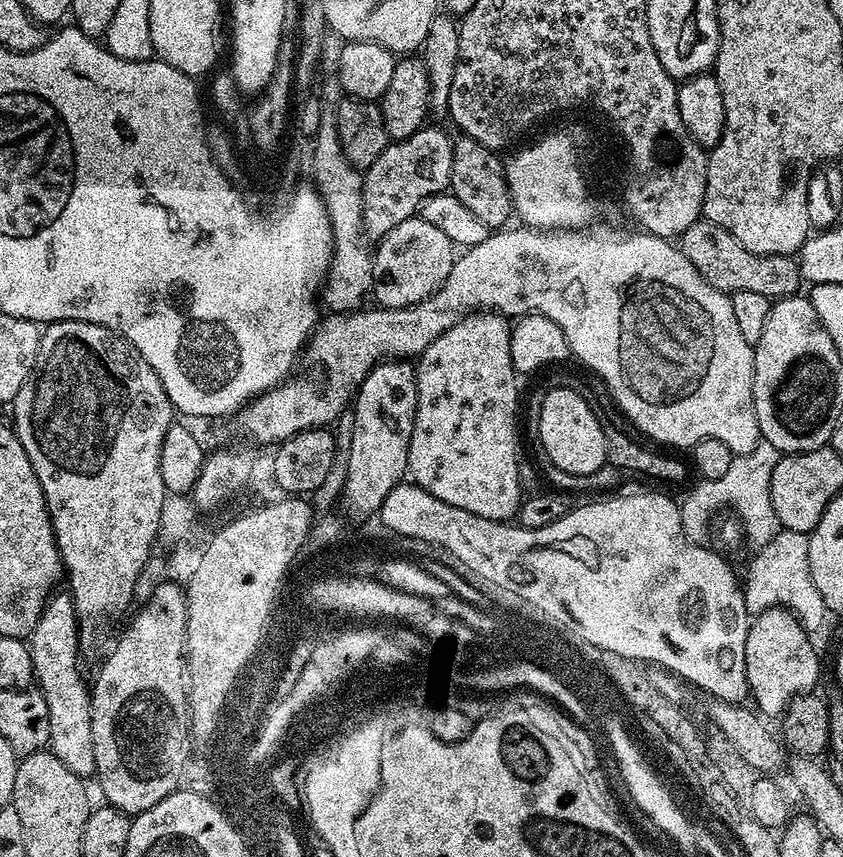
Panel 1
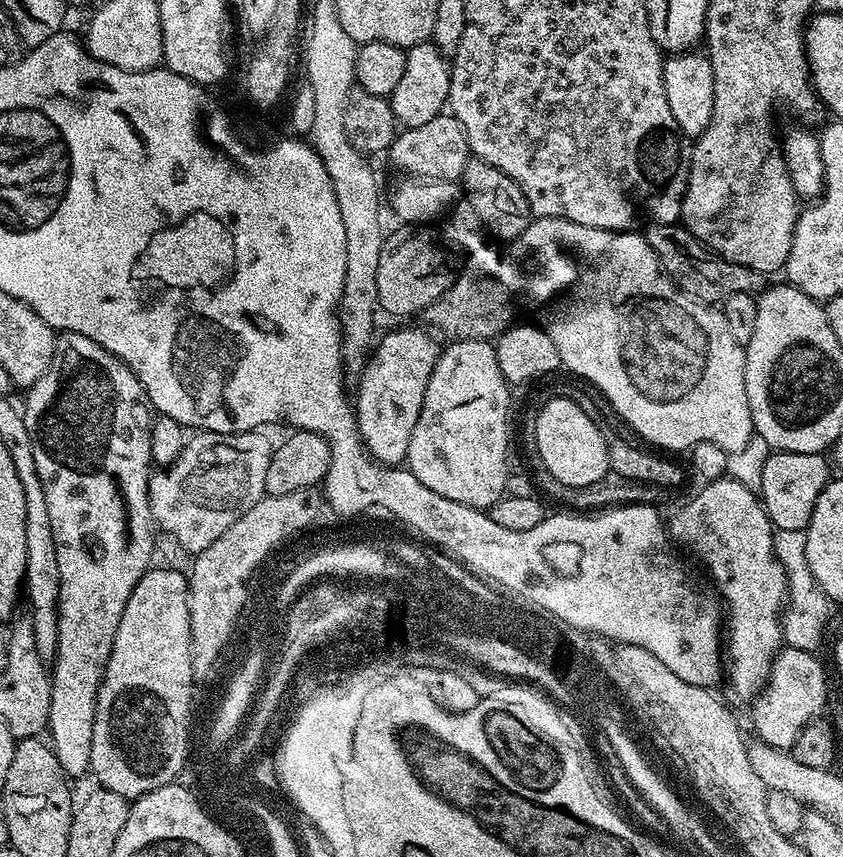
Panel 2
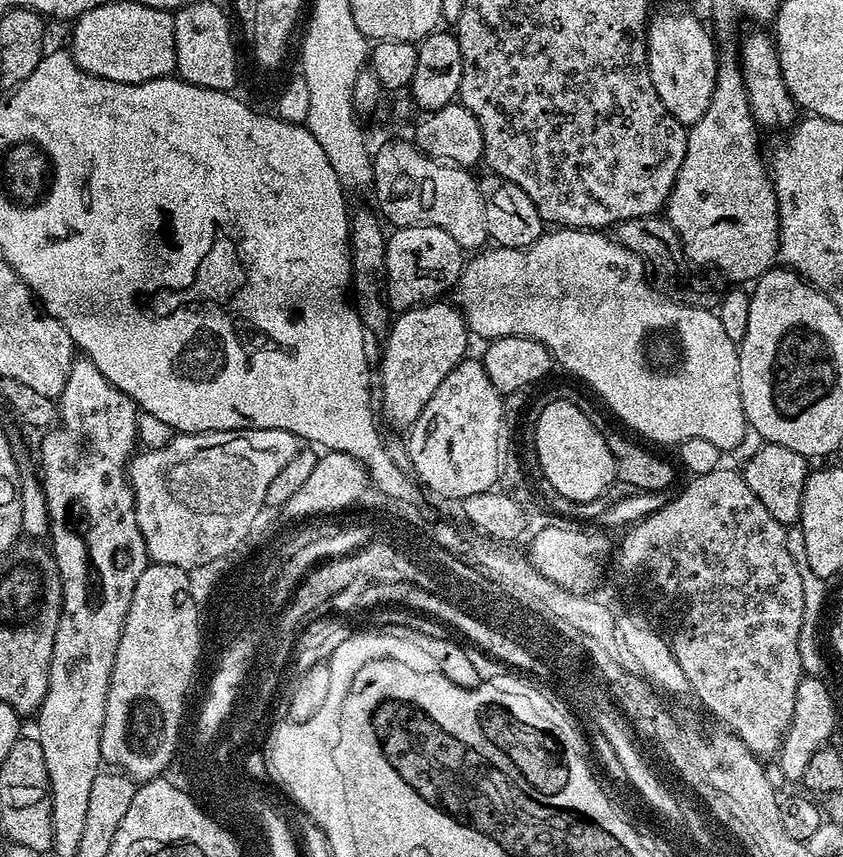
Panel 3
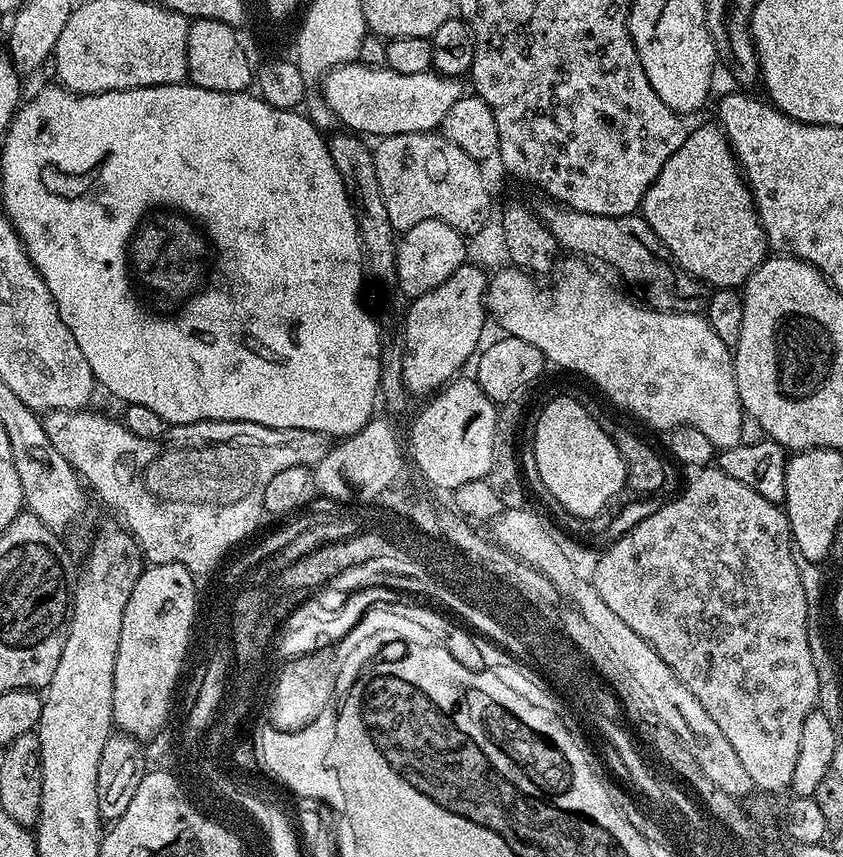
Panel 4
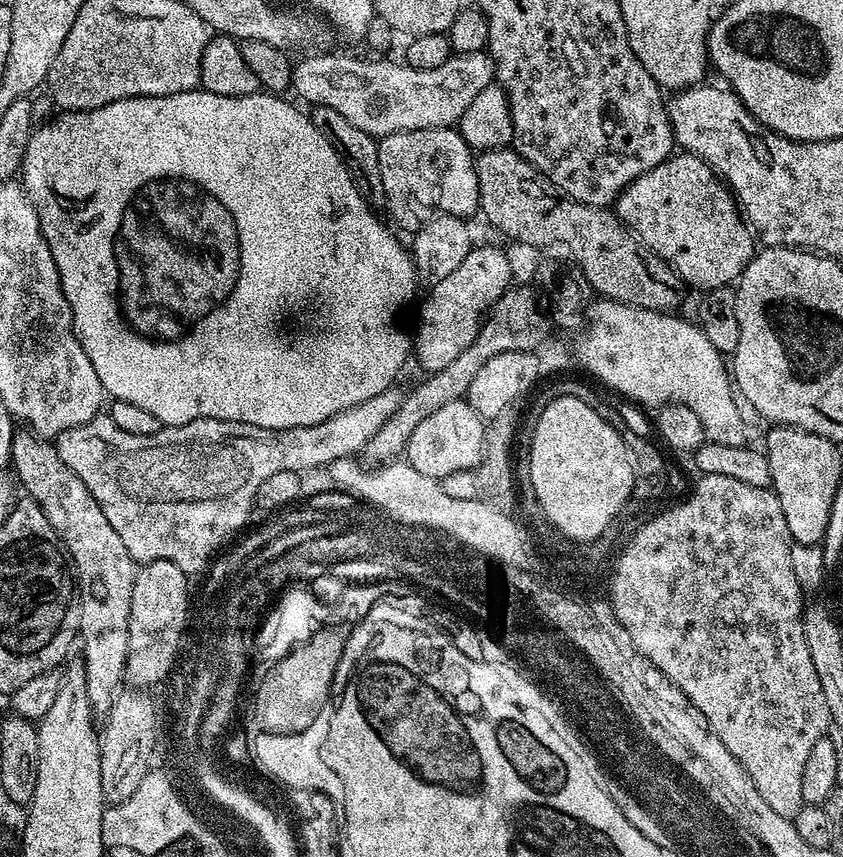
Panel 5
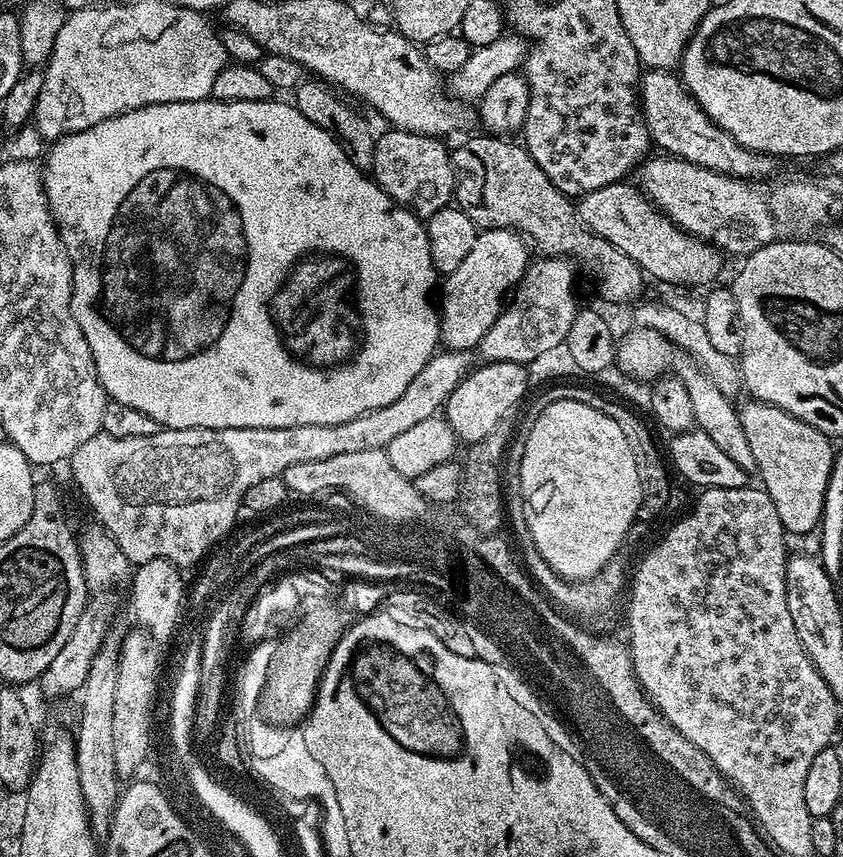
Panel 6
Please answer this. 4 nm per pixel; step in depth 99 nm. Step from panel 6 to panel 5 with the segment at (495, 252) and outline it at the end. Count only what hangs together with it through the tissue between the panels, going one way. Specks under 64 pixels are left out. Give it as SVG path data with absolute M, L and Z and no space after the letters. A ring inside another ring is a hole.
M496 246L473 247L470 254L466 254L466 258L448 277L427 289L428 297L420 304L420 325L416 328L416 336L414 332L414 360L425 368L425 373L440 372L450 366L450 362L454 362L454 358L458 358L458 354L462 354L462 350L466 350L466 346L474 342L480 325L484 323L484 317L499 296L510 287L512 271L509 257L505 251L499 252L500 250Z

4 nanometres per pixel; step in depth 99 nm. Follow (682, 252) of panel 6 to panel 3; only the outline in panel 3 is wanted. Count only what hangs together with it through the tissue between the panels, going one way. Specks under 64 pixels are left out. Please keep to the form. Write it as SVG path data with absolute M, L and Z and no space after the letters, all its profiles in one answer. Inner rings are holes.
M721 51L716 66L716 85L714 86L714 98L710 98L710 107L706 114L698 118L698 122L688 128L688 141L686 142L686 158L682 158L682 170L678 170L678 178L668 195L666 205L666 219L674 226L674 230L680 239L680 245L684 247L685 257L696 264L709 264L720 272L725 272L732 279L732 282L755 282L777 263L780 250L780 219L778 218L778 202L776 192L772 188L772 178L769 165L760 157L760 136L758 125L752 118L752 111L748 105L748 95L744 89L744 79L740 73L740 61L737 53Z

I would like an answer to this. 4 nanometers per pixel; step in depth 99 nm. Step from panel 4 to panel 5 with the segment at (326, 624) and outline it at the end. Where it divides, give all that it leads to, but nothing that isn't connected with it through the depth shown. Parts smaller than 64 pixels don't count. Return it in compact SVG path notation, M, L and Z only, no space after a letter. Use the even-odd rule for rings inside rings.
M382 580L379 582L360 582L343 587L344 590L334 607L326 606L306 591L305 587L294 586L287 589L277 602L265 613L258 629L253 635L252 656L259 671L265 672L273 668L288 652L299 644L304 644L324 623L355 624L367 616L376 603L395 597L399 590L397 581Z

